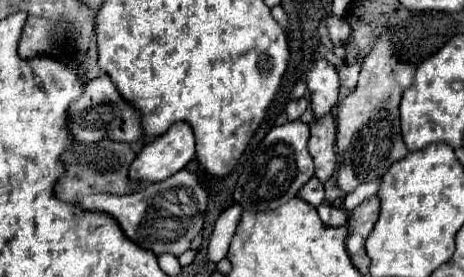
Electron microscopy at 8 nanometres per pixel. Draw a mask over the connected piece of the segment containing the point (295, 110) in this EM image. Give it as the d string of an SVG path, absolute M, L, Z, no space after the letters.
M305 97L289 101L289 105L285 107L287 119L289 119L289 121L295 121L295 119L299 119L299 117L305 113L305 109L307 109L307 107L309 107L309 103L307 103L307 99L305 99Z

